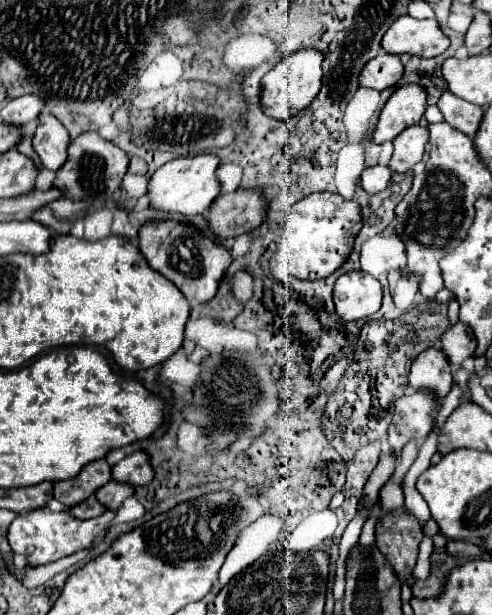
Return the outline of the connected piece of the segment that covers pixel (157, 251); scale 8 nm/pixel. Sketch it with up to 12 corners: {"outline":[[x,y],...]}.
{"outline":[[146,222],[148,266],[194,304],[208,302],[232,262],[196,226]]}

